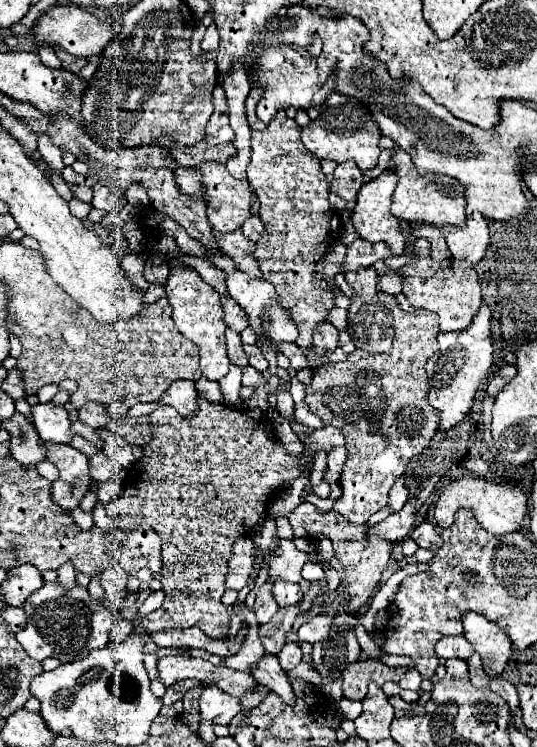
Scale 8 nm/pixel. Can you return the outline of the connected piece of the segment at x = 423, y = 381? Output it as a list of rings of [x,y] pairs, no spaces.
[[[378,292],[378,298],[384,306],[390,309],[394,316],[394,326],[396,326],[396,336],[394,336],[394,346],[388,354],[366,354],[364,350],[354,350],[348,360],[336,362],[336,364],[326,364],[318,368],[308,368],[306,356],[302,350],[294,343],[280,341],[277,345],[290,361],[290,367],[295,371],[309,369],[312,372],[312,382],[306,386],[306,406],[310,412],[322,418],[324,424],[340,428],[340,432],[346,438],[346,462],[340,474],[340,486],[342,486],[342,498],[332,506],[338,514],[342,514],[346,520],[354,524],[364,524],[368,518],[382,510],[388,502],[388,490],[392,484],[404,474],[404,468],[408,460],[416,454],[420,454],[432,436],[436,434],[438,428],[438,414],[436,410],[428,404],[428,376],[424,372],[424,366],[428,358],[438,350],[438,318],[436,314],[428,310],[414,310],[414,312],[404,312],[400,310],[398,302],[394,296],[384,292]]]

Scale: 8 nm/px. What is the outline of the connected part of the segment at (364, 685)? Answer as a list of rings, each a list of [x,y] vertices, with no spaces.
[[[356,660],[342,672],[344,698],[362,700],[370,682],[376,682],[378,686],[384,682],[398,682],[404,672],[406,668],[390,668],[378,660]]]

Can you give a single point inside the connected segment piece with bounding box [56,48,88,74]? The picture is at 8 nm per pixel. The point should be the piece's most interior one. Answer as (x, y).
(71, 63)

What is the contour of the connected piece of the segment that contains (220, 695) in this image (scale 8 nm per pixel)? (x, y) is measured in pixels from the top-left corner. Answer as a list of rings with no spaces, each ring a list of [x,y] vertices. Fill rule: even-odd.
[[[206,686],[200,700],[200,718],[212,720],[214,724],[230,724],[230,720],[242,710],[240,700],[224,694],[218,686]]]

